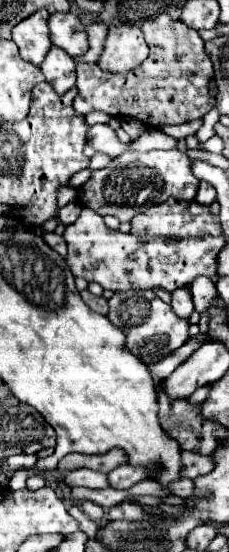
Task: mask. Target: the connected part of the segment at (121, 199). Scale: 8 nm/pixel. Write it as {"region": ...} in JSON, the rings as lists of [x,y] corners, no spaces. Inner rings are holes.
{"region":[[[153,150],[145,156],[139,156],[139,164],[123,164],[119,168],[101,168],[91,174],[91,178],[79,188],[81,202],[99,212],[101,216],[115,216],[119,222],[129,222],[135,214],[151,204],[161,204],[167,198],[193,200],[199,188],[191,172],[191,160],[185,152],[179,150]],[[169,194],[169,196],[167,196]]]}

